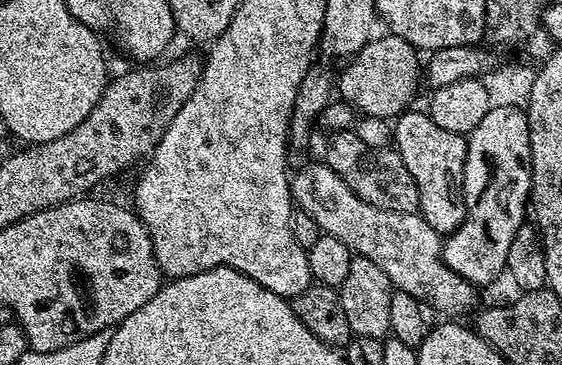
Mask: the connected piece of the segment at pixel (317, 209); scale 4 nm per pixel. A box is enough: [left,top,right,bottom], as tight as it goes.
[290,161,479,317]

